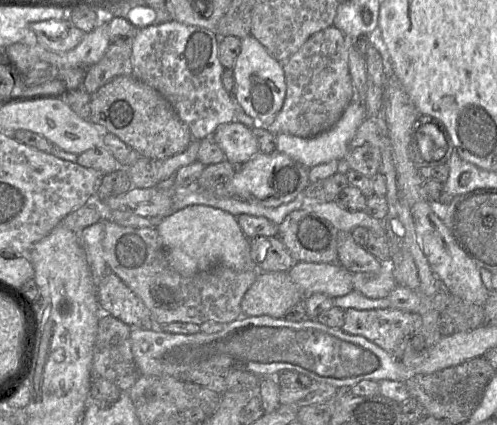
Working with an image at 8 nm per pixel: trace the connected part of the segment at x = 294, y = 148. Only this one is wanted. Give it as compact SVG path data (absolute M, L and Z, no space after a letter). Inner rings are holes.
M354 95L353 100L349 103L337 123L329 130L317 136L302 138L289 134L275 134L277 135L276 151L288 155L309 168L330 162L332 160L340 161L344 158L349 143L365 119L366 103L364 100L356 99Z

